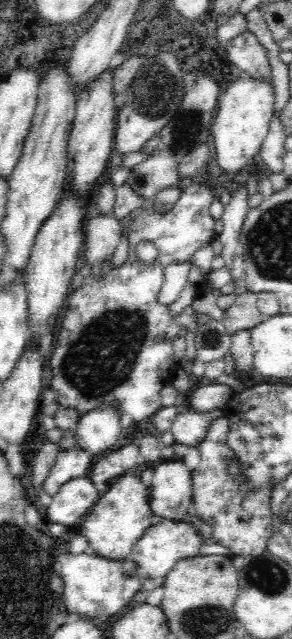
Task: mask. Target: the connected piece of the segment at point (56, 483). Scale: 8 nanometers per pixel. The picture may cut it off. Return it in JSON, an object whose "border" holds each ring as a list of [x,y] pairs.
{"border":[[[78,445],[69,450],[60,451],[54,468],[43,483],[42,490],[48,497],[54,498],[60,487],[70,480],[87,477],[93,464],[93,458],[86,451],[82,451]]]}

